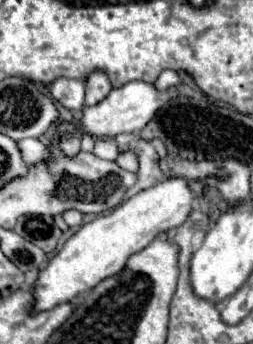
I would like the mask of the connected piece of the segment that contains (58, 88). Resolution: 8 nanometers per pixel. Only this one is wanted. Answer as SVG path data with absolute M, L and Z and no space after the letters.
M58 77L50 85L52 97L70 111L80 111L84 107L84 81L82 79L68 79Z

